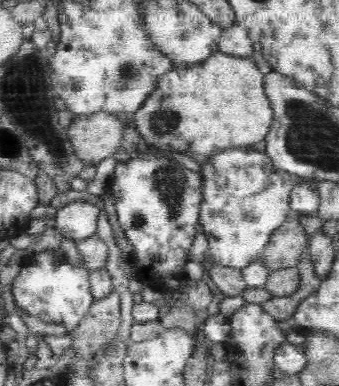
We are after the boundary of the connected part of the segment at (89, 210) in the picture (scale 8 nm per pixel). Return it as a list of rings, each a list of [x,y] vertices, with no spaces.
[[[73,200],[56,212],[56,229],[62,237],[82,240],[97,233],[97,206],[85,200]]]

